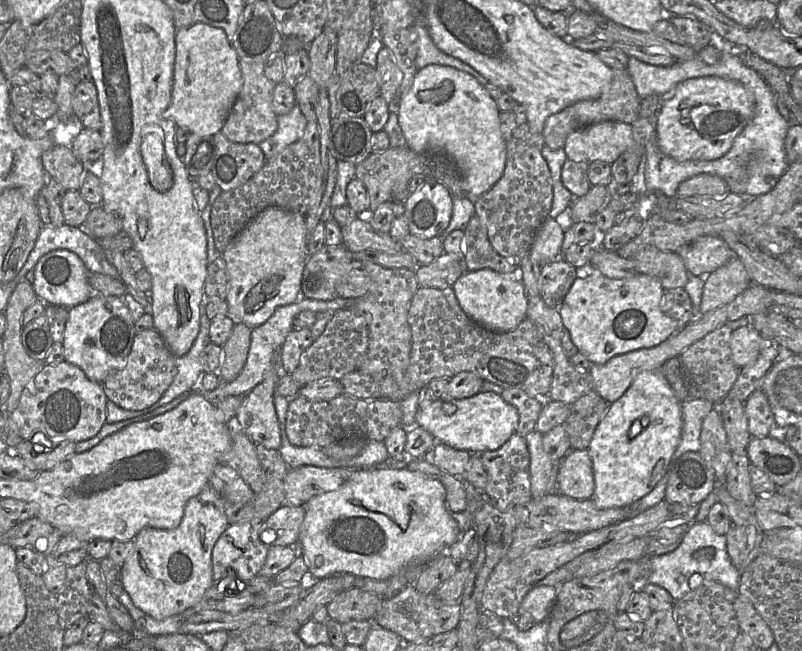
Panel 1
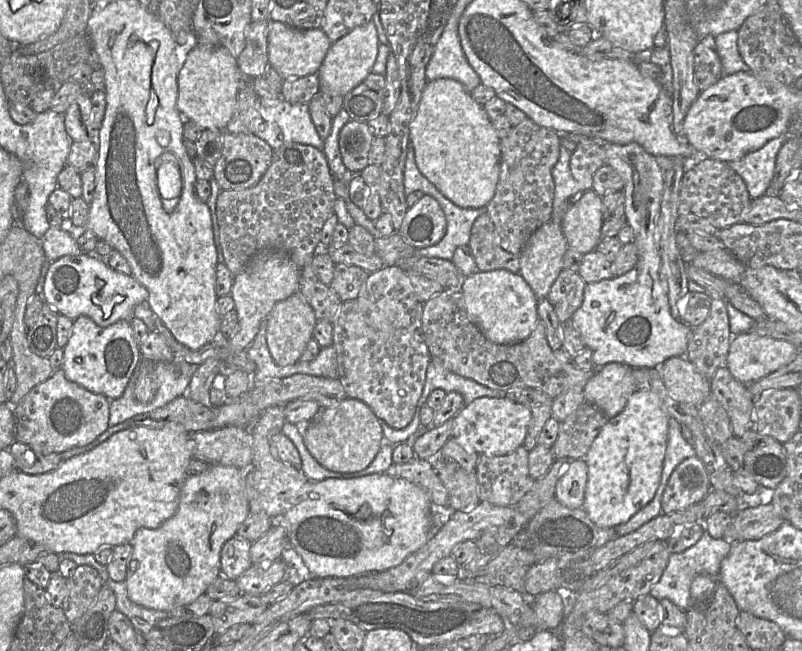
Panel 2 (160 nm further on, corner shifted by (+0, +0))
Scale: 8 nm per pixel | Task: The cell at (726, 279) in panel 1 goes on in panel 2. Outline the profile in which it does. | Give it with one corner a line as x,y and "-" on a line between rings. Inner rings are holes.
607,143
604,150
605,165
612,167
624,183
625,219
638,248
638,262
624,275
586,283
582,305
571,320
578,327
586,347
592,350
596,367
622,363
630,367
655,368
671,357
687,355
687,346
695,328
672,317
668,286
660,274
657,222
664,174
655,157
637,143

